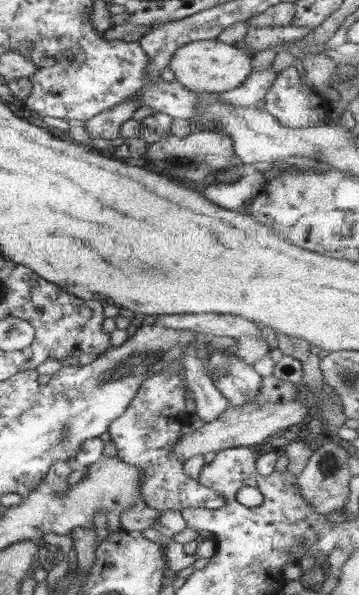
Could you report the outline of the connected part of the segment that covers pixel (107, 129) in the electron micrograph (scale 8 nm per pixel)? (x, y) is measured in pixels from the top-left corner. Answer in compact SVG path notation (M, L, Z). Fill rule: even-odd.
M127 100L127 102L119 104L117 107L108 108L97 114L97 116L93 116L93 118L86 120L90 140L94 138L113 140L119 137L121 124L123 124L125 120L131 120L133 114L139 110L139 107L139 102Z

